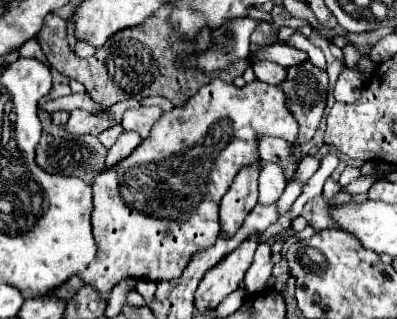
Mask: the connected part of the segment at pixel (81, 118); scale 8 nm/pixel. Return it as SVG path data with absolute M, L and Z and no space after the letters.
M134 97L124 100L114 107L110 107L110 111L102 113L102 115L92 115L88 111L82 111L82 109L74 109L70 113L70 119L68 123L64 125L70 133L78 133L78 135L84 135L84 133L90 133L90 135L100 135L102 131L110 129L112 125L118 125L122 123L122 115L128 108L138 108L141 104Z

